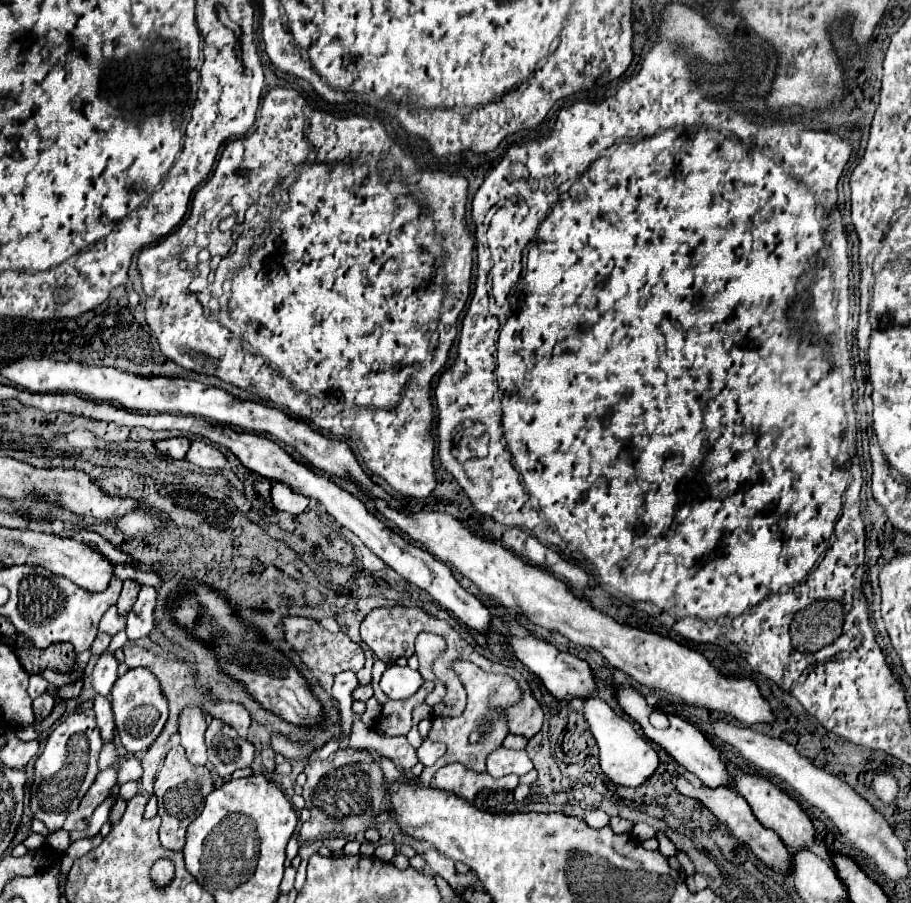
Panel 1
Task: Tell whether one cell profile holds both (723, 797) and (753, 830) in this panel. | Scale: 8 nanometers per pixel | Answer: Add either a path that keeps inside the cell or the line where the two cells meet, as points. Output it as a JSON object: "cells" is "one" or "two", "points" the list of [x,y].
{"cells":"one","points":[[739,809]]}

